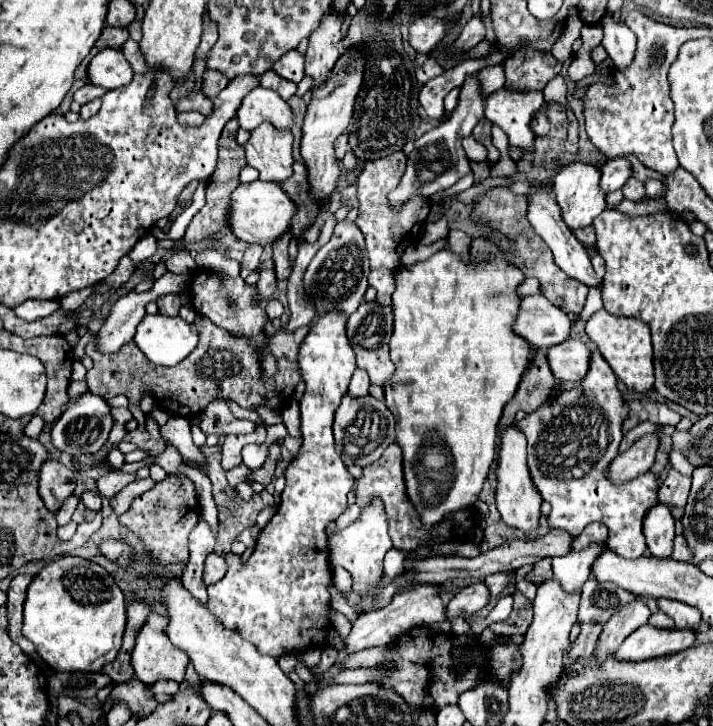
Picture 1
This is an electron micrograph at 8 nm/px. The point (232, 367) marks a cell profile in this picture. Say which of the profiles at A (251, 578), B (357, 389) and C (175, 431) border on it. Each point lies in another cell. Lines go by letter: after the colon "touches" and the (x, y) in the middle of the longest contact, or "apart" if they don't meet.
A: touches (297, 354)
B: apart
C: touches (182, 415)

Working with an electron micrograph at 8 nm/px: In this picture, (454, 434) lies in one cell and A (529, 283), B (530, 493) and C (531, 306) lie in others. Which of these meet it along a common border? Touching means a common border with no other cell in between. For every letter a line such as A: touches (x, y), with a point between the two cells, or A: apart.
A: touches (517, 287)
B: touches (497, 446)
C: touches (514, 320)

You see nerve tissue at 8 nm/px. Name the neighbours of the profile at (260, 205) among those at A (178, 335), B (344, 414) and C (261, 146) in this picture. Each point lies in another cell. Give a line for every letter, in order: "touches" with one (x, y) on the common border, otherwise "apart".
A: apart
B: apart
C: touches (267, 181)

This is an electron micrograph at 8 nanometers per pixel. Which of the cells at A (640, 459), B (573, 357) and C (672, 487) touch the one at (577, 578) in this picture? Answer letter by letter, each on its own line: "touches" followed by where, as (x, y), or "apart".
A: apart
B: apart
C: apart

